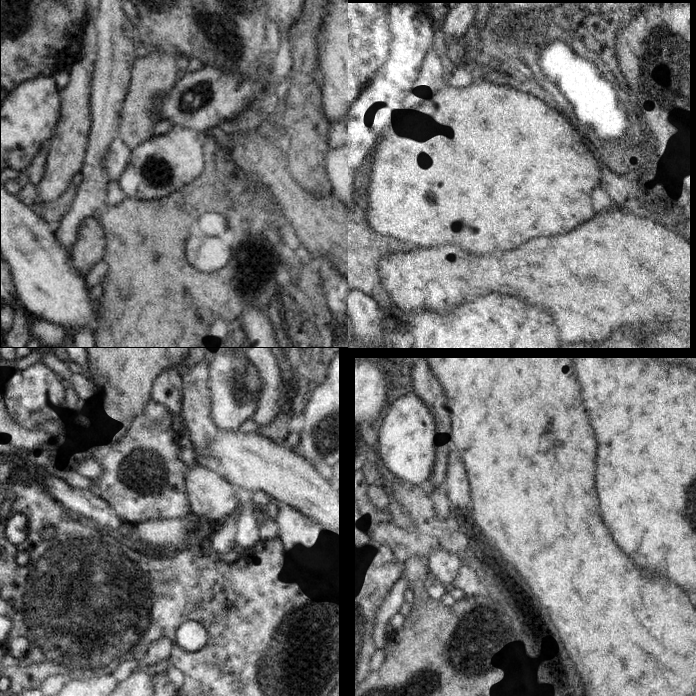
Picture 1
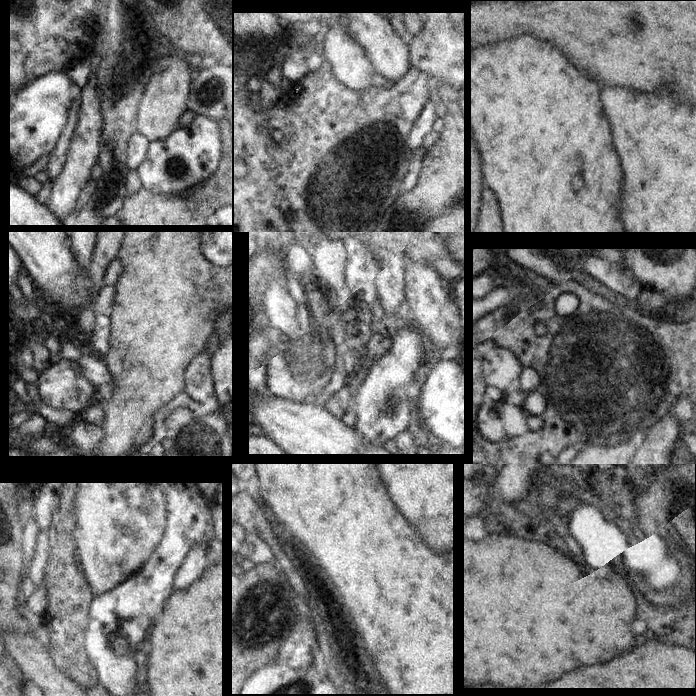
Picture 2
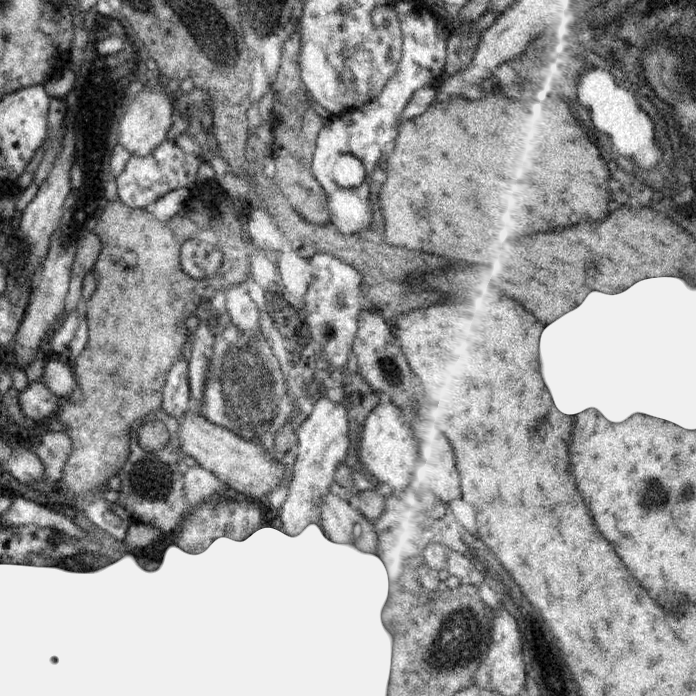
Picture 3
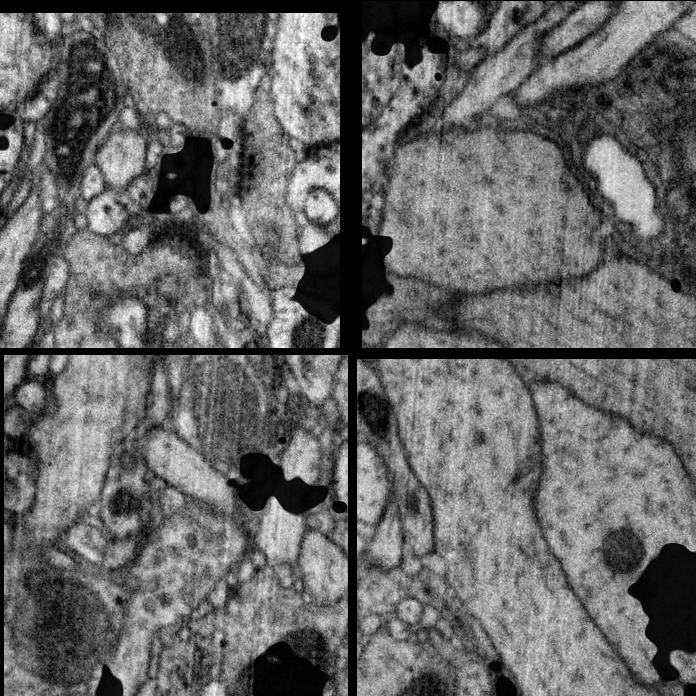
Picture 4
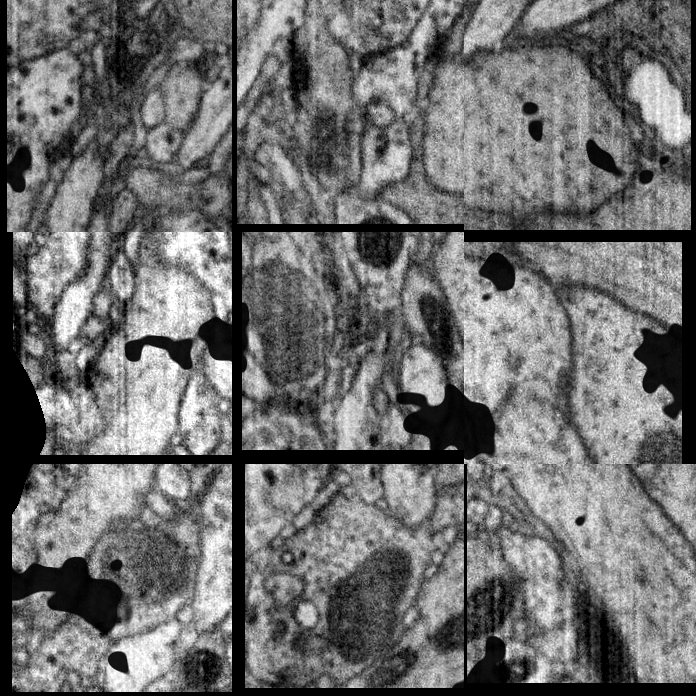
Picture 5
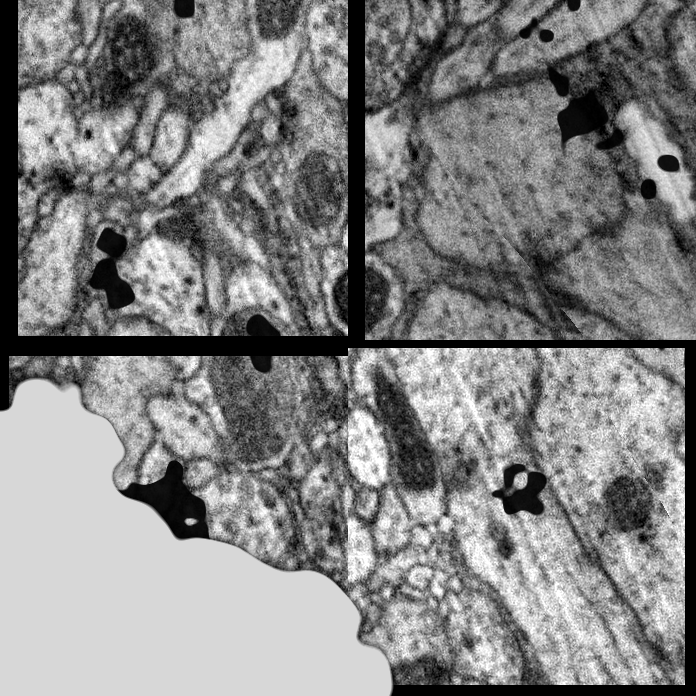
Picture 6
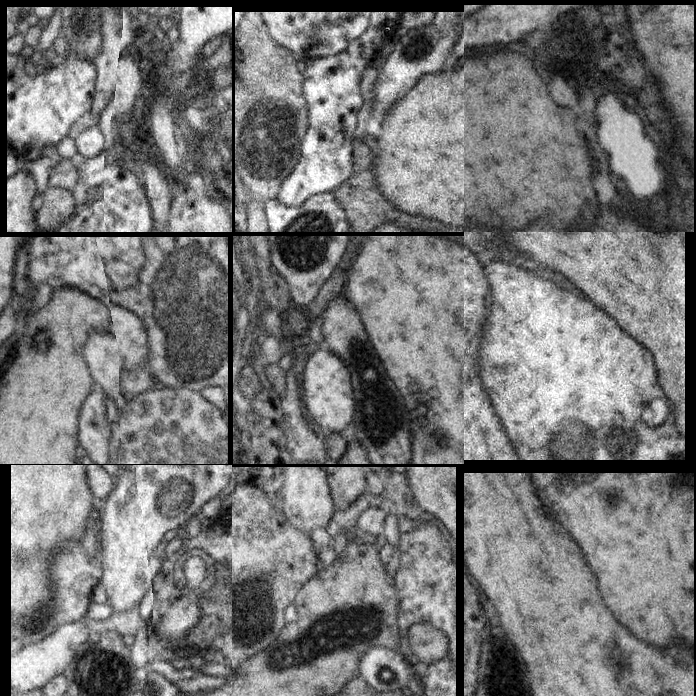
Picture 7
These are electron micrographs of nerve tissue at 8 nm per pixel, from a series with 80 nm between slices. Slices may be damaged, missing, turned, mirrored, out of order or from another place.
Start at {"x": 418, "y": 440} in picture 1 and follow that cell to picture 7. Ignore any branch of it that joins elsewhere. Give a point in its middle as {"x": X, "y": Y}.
{"x": 329, "y": 397}

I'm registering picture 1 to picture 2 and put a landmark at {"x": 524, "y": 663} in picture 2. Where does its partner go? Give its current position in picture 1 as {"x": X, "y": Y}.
{"x": 486, "y": 232}

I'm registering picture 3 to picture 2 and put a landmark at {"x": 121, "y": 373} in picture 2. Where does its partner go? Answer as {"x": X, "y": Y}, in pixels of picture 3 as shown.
{"x": 98, "y": 387}

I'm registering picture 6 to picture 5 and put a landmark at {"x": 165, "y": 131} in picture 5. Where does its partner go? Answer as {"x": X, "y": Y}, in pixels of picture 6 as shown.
{"x": 154, "y": 165}

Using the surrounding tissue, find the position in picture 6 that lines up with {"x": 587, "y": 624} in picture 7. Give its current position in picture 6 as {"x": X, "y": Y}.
{"x": 627, "y": 672}

